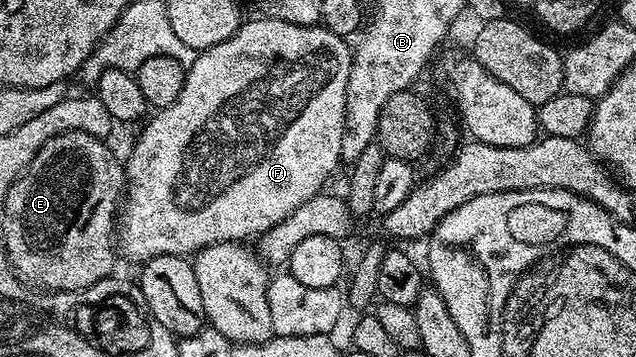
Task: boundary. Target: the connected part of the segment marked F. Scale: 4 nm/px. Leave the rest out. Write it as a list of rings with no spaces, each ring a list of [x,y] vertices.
[[[265,16],[252,18],[249,22],[248,19],[241,21],[240,26],[228,39],[199,51],[194,64],[187,67],[178,100],[166,108],[156,110],[143,123],[144,131],[137,136],[128,162],[126,158],[126,189],[118,211],[119,253],[123,257],[125,254],[132,262],[143,264],[151,258],[167,254],[192,256],[197,250],[219,242],[252,240],[274,228],[274,224],[282,224],[282,220],[286,220],[286,216],[290,216],[294,208],[302,208],[306,200],[321,193],[327,187],[324,185],[327,184],[328,177],[335,172],[336,165],[341,165],[342,162],[342,132],[346,124],[346,82],[350,80],[354,53],[353,47],[348,45],[345,38],[319,24],[299,26],[281,18]]]

